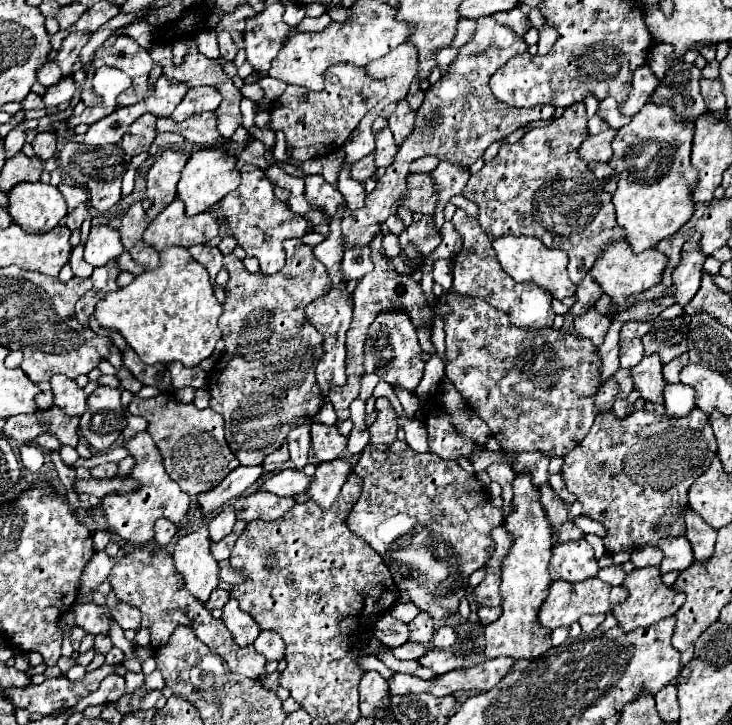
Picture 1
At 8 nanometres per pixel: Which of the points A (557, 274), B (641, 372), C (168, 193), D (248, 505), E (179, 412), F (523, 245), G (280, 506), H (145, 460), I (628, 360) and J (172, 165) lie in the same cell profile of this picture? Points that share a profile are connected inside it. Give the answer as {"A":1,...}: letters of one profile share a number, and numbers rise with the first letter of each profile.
{"A":1,"B":2,"C":3,"D":4,"E":5,"F":1,"G":4,"H":6,"I":7,"J":3}

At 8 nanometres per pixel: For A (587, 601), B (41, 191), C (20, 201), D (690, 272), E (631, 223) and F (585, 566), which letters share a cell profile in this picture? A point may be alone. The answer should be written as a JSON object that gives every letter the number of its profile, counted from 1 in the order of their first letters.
{"A":1,"B":2,"C":2,"D":3,"E":4,"F":5}

